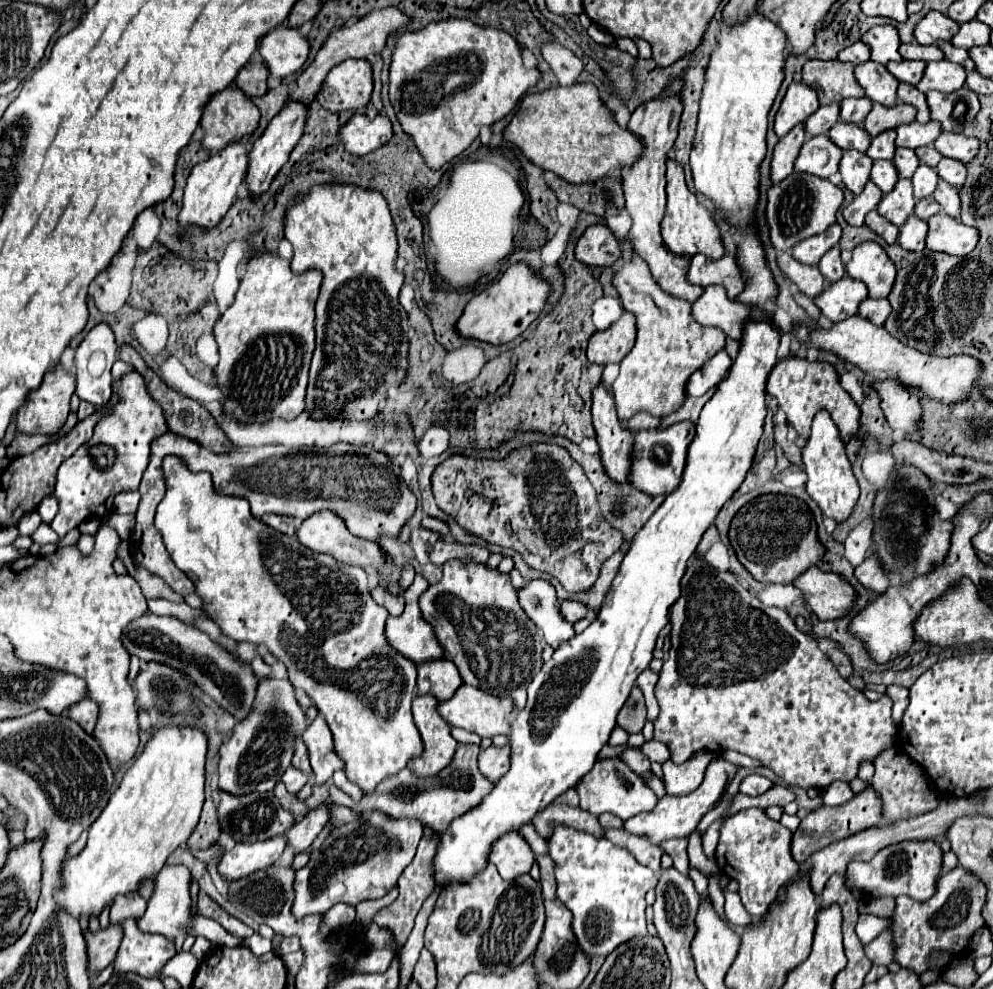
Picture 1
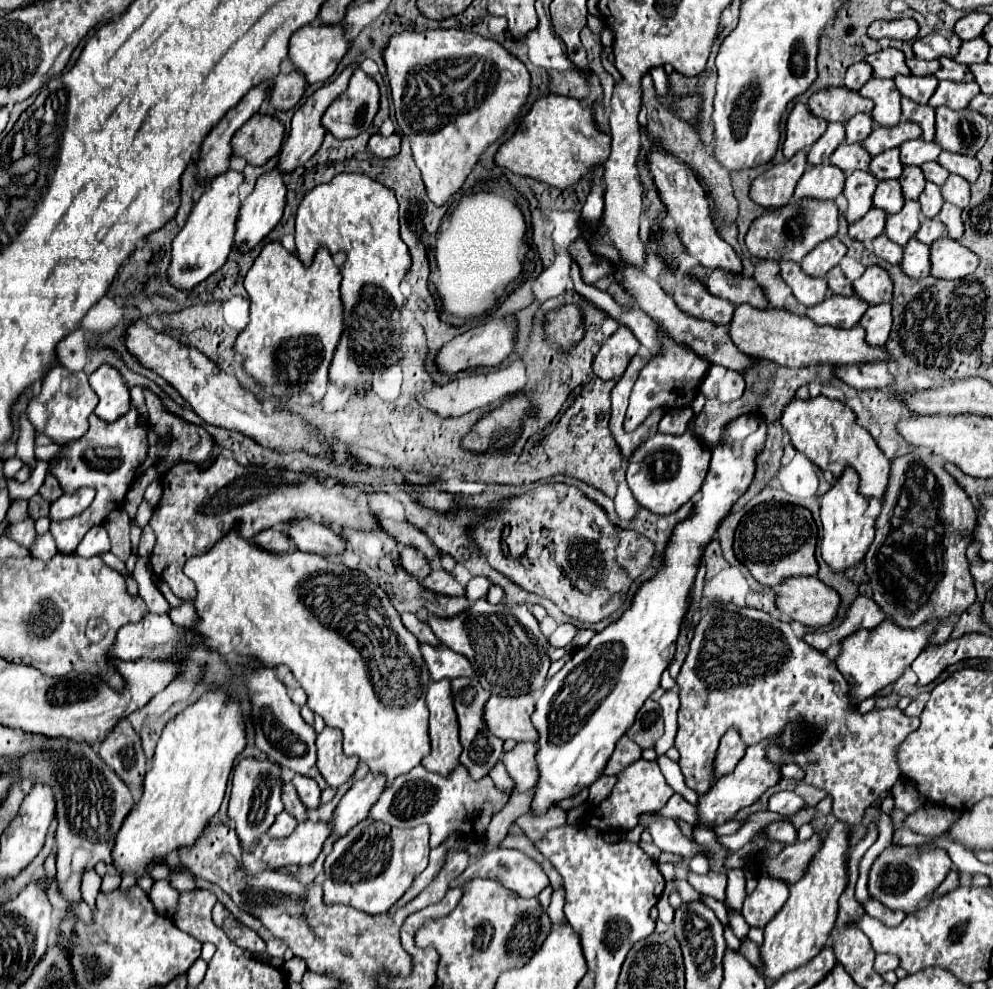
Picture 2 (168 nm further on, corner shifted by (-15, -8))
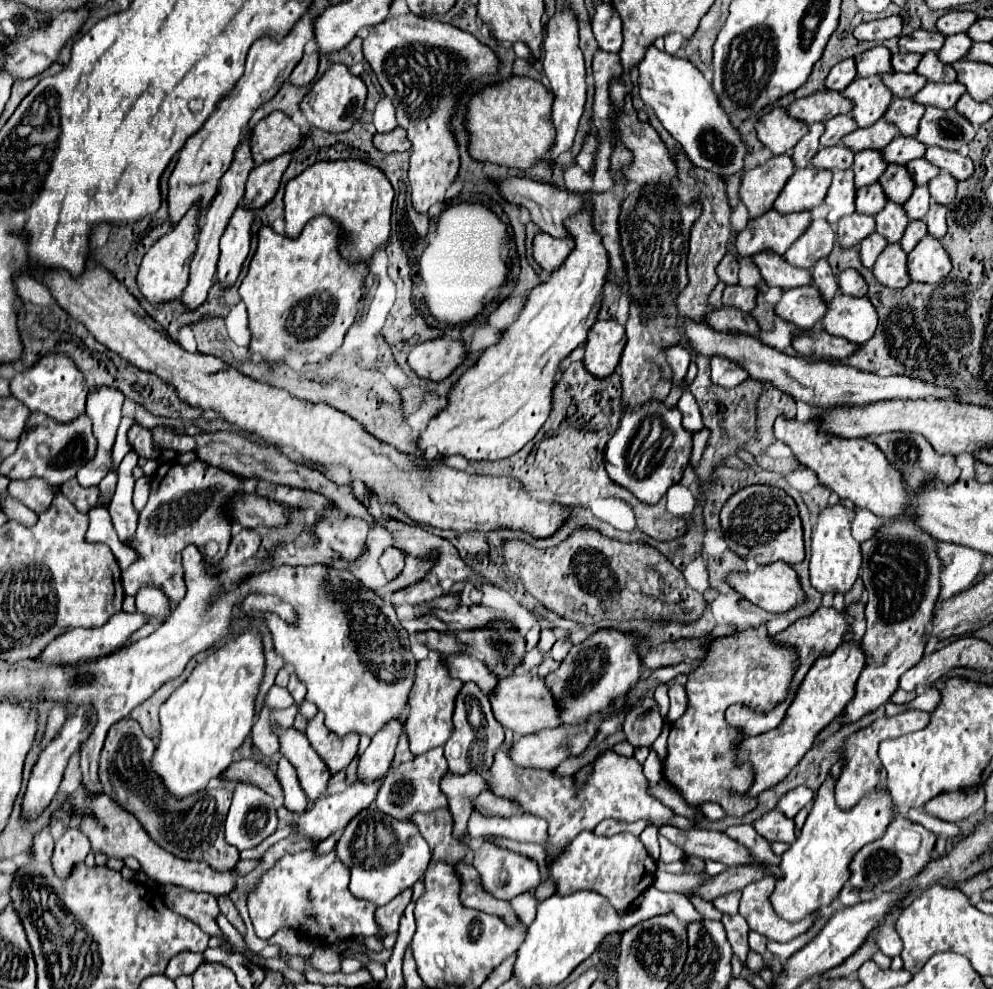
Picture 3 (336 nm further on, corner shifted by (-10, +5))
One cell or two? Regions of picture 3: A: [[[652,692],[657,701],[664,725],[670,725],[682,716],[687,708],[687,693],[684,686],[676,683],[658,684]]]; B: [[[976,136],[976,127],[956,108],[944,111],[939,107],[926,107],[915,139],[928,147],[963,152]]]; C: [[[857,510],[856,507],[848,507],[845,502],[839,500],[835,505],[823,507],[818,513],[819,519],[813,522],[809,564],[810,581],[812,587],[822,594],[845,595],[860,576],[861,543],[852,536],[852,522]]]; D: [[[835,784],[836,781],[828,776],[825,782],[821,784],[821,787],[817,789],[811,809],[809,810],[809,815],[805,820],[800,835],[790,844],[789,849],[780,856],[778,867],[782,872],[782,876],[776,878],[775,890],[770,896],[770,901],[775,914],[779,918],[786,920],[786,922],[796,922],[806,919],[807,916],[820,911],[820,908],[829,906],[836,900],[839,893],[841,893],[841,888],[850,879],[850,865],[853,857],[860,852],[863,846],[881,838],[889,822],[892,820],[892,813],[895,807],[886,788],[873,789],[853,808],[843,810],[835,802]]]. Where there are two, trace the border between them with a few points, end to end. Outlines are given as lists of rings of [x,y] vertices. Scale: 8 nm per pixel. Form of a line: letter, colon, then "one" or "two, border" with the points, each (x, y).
A: two, border (669, 684), (667, 688), (668, 709), (664, 717)
B: one
C: one
D: one

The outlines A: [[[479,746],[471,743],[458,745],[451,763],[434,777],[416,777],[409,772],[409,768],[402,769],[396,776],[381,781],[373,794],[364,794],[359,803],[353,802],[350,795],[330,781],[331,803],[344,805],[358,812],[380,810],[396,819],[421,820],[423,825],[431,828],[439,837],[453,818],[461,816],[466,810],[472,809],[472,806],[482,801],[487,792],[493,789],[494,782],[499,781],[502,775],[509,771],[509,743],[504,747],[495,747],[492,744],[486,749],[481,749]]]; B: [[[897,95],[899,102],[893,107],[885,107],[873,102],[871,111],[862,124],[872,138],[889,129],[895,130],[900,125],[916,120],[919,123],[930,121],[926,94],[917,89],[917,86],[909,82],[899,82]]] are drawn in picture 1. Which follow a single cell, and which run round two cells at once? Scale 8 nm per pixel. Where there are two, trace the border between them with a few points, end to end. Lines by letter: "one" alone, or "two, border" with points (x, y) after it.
A: two, border (482, 749), (477, 755), (477, 765), (480, 772), (493, 782)
B: two, border (899, 101), (910, 103), (916, 109), (916, 119)

